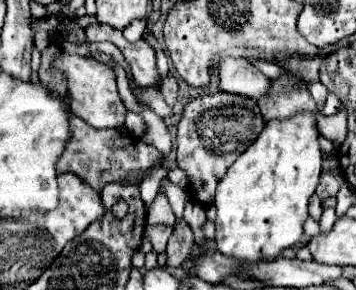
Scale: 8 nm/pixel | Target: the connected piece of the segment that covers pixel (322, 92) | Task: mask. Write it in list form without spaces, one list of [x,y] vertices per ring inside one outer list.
[[[320,81],[318,82],[309,82],[307,84],[307,89],[310,95],[314,98],[315,102],[317,103],[317,107],[321,107],[324,105],[324,101],[328,95],[328,90]]]

